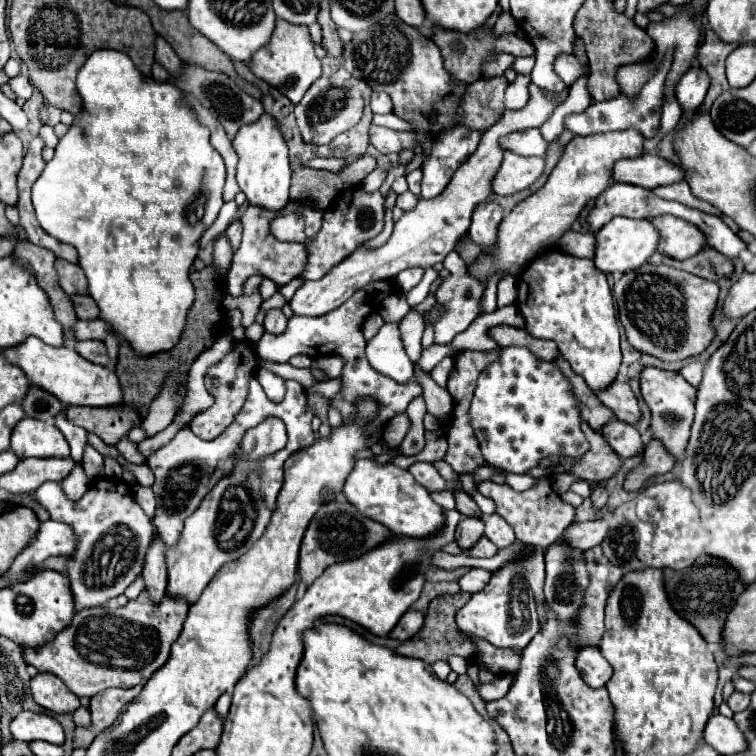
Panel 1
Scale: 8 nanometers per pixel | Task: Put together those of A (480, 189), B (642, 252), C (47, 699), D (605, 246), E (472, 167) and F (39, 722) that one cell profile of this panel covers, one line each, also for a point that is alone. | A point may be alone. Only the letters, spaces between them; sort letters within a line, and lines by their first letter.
A E
B D
C
F

